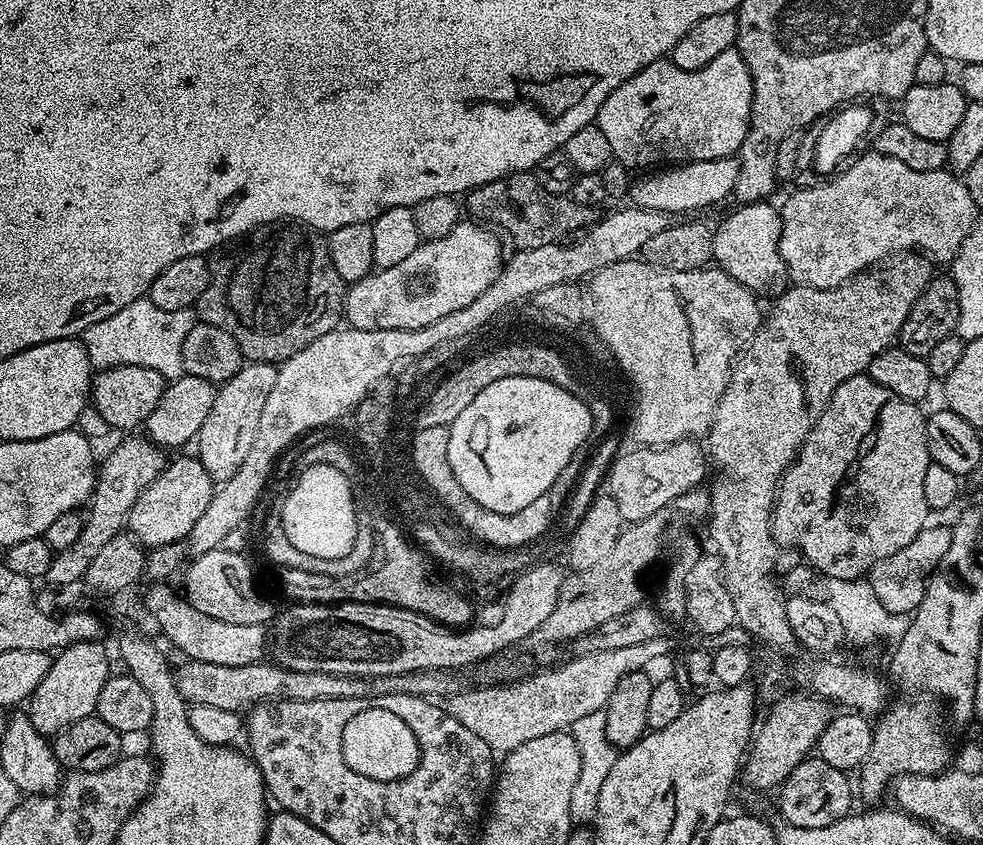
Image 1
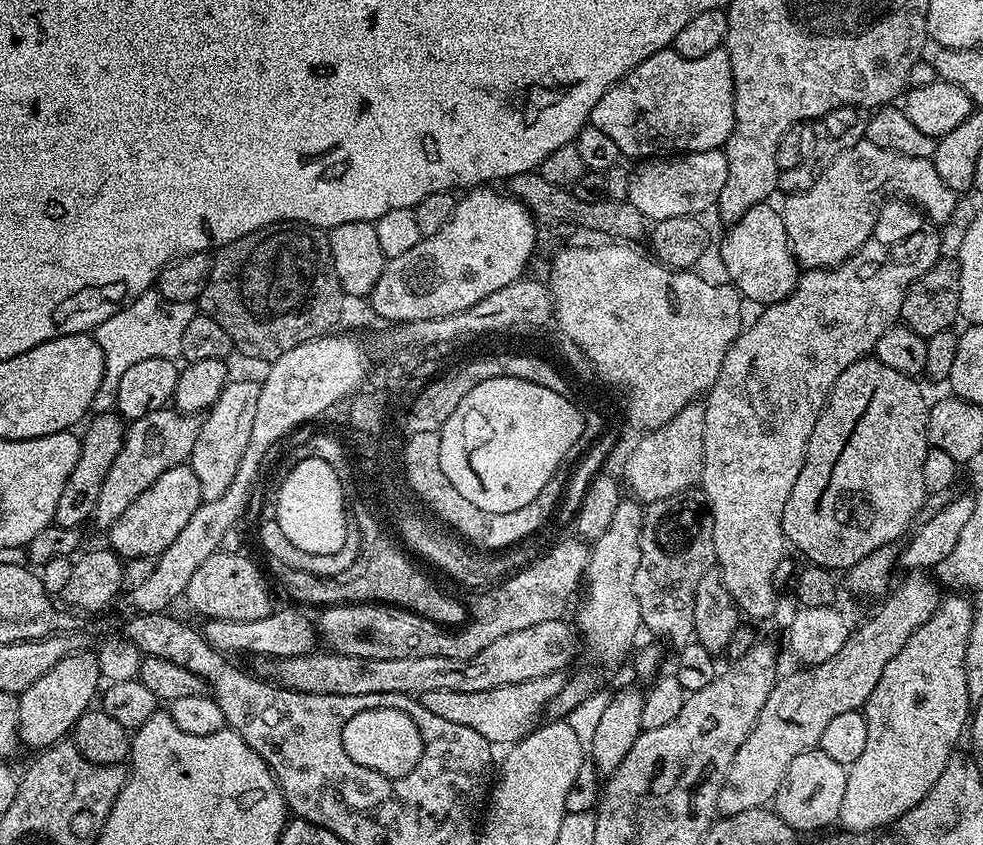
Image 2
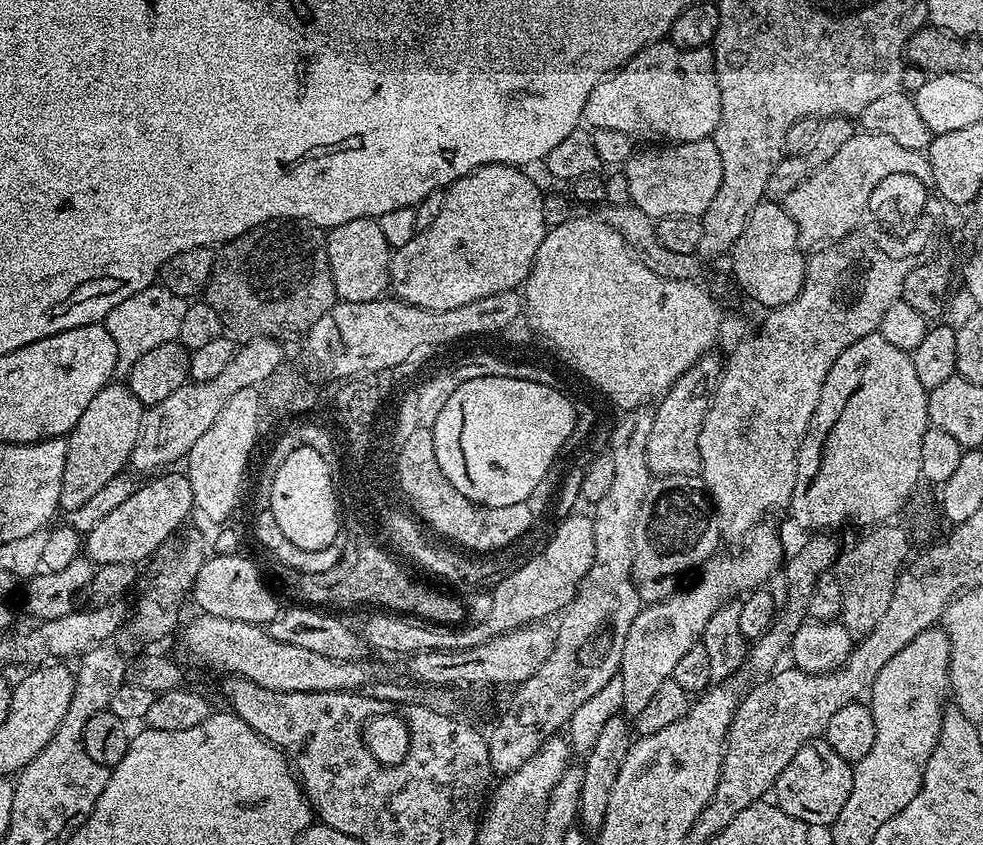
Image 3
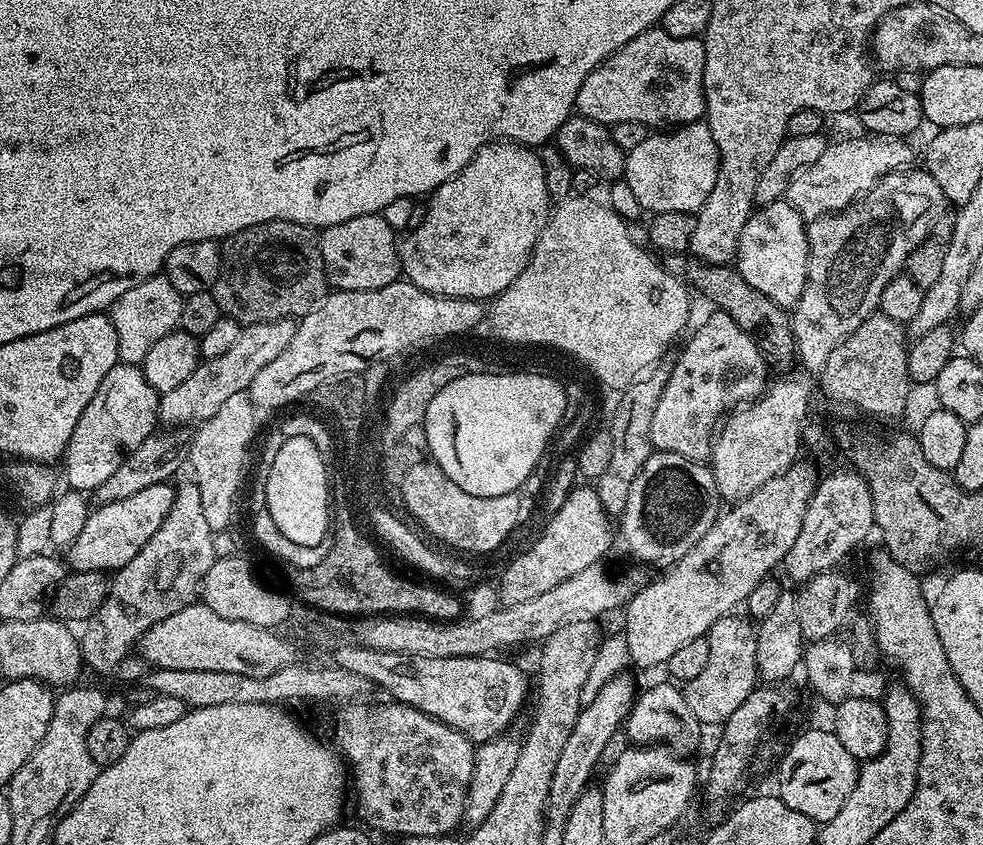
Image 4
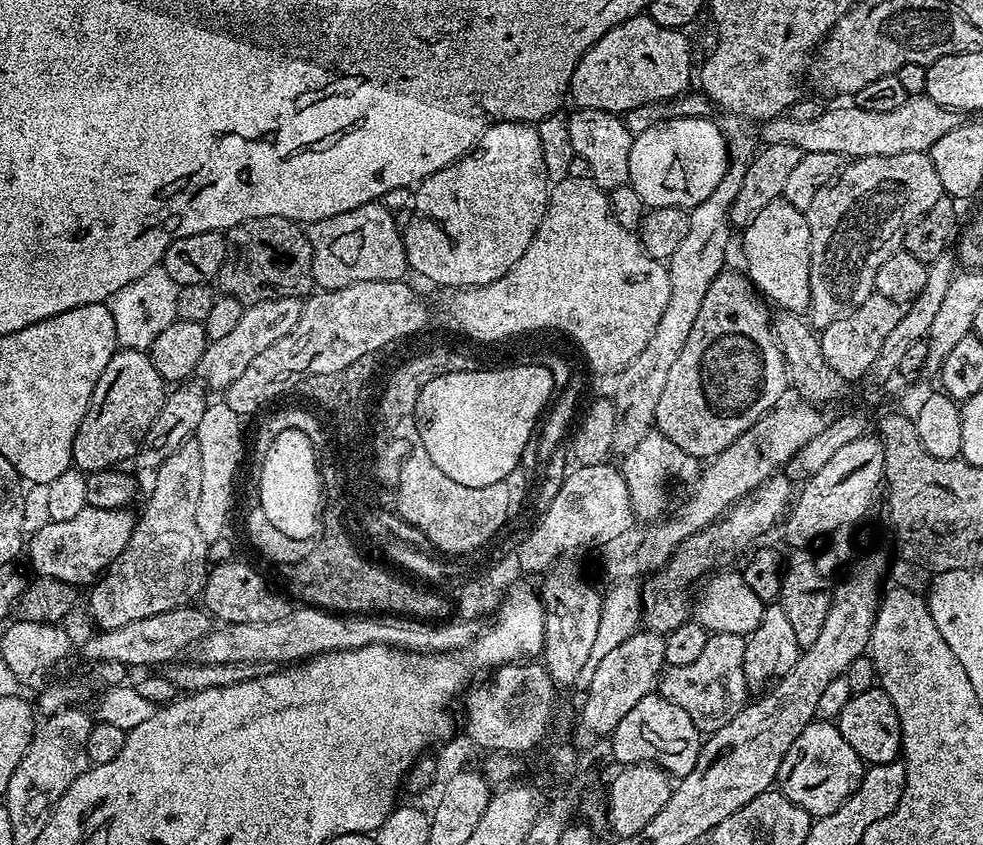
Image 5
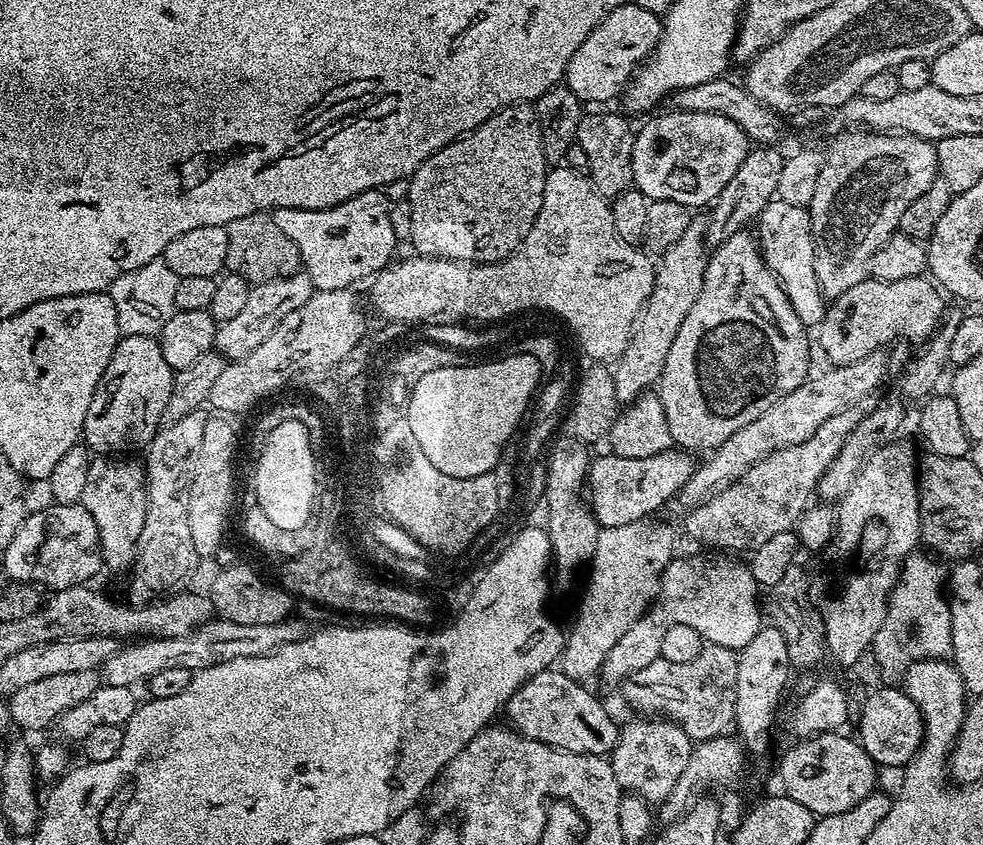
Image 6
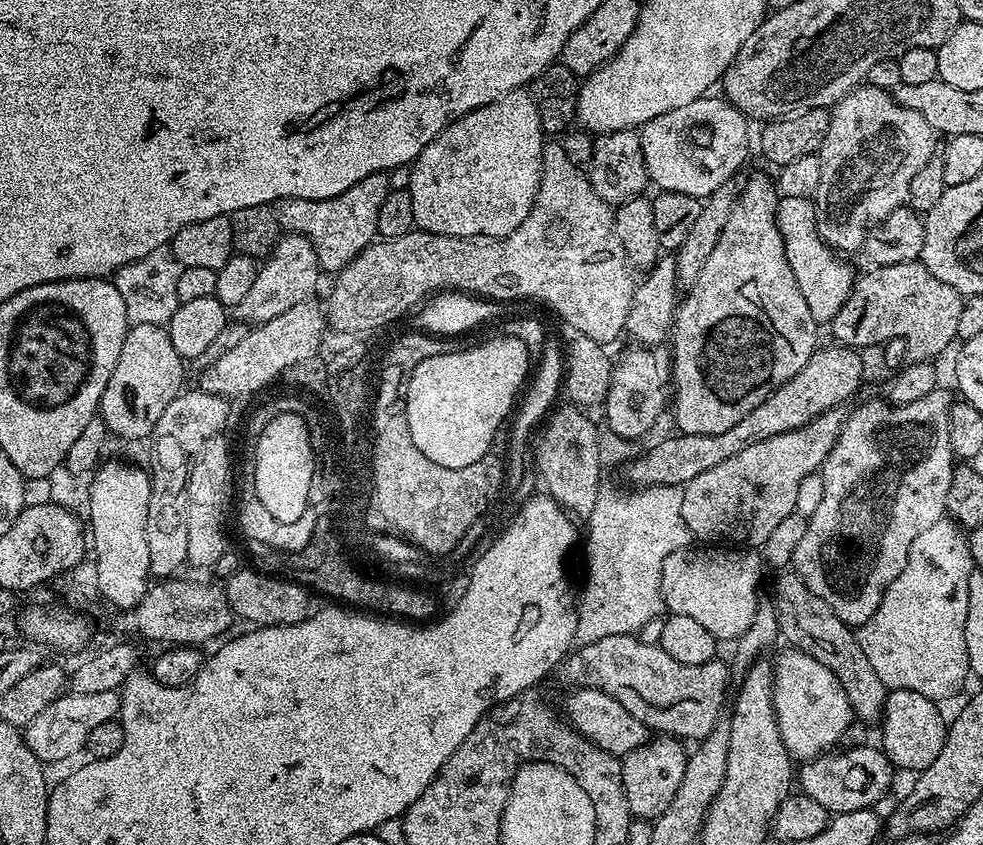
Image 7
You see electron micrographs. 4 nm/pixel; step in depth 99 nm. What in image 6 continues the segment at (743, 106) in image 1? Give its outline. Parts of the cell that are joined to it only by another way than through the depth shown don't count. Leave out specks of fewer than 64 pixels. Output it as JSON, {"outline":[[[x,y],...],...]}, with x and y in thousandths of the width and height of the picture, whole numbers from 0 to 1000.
{"outline":[[[637,2],[621,12],[621,17],[616,17],[616,21],[612,21],[600,40],[596,40],[596,50],[584,59],[574,84],[573,98],[598,125],[614,125],[610,123],[625,117],[627,112],[628,117],[647,89],[647,82],[667,58],[672,32],[673,24],[668,15],[653,12],[653,7],[645,2]]]}

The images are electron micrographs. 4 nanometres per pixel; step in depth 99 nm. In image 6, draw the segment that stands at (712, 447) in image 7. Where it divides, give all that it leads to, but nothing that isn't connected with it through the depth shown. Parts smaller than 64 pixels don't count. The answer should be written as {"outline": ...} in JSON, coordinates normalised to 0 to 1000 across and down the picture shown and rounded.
{"outline":[[[691,528],[661,537],[661,542],[633,542],[615,537],[601,546],[596,569],[596,591],[606,615],[615,625],[643,620],[667,606],[695,580],[709,554],[705,536]]]}

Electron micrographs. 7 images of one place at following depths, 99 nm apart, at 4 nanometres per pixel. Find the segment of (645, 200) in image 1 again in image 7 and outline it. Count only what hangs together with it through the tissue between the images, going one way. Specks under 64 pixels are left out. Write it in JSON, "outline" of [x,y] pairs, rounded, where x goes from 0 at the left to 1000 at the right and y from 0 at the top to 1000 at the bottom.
{"outline":[[[728,111],[669,135],[649,156],[660,214],[673,227],[721,232],[756,196],[761,185],[761,147],[762,138]]]}

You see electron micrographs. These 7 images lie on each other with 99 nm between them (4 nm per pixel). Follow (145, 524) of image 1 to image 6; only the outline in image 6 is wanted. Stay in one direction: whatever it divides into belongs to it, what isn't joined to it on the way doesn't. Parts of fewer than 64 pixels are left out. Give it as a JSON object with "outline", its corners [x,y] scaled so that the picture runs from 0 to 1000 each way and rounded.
{"outline":[[[56,594],[50,601],[25,609],[22,622],[18,622],[14,637],[10,637],[10,646],[6,646],[2,663],[4,663],[2,677],[9,688],[18,691],[36,691],[46,697],[49,695],[49,698],[67,698],[71,693],[90,691],[102,675],[104,676],[106,666],[105,656],[102,652],[100,622],[97,621],[91,604],[85,602],[82,595],[59,596]]]}

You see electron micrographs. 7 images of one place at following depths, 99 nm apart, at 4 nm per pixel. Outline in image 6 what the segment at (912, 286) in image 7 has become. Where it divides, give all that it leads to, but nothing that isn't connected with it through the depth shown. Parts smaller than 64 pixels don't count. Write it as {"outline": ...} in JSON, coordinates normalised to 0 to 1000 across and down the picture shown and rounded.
{"outline":[[[943,325],[914,329],[911,334],[881,329],[873,334],[873,338],[865,338],[861,348],[849,351],[839,363],[838,375],[832,386],[834,412],[846,425],[847,432],[857,432],[873,428],[887,415],[893,415],[897,409],[906,408],[917,400],[943,400],[956,387],[962,373],[959,354],[961,355],[961,351],[957,342]]]}

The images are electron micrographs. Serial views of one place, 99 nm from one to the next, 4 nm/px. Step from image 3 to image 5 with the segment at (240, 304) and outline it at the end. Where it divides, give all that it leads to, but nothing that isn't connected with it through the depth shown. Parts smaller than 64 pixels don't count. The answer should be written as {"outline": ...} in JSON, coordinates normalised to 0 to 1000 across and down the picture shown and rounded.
{"outline":[[[282,256],[254,258],[231,271],[230,305],[222,341],[227,349],[236,350],[249,362],[282,350],[312,351],[319,341],[317,292],[312,273],[302,262]]]}

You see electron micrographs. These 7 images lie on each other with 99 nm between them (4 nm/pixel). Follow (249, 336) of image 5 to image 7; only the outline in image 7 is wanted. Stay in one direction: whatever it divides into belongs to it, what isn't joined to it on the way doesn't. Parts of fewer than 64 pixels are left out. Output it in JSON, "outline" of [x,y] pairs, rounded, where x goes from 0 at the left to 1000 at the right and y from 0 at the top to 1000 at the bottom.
{"outline":[[[286,278],[261,321],[254,348],[246,353],[242,366],[243,378],[259,386],[275,381],[275,376],[283,376],[283,372],[291,372],[295,362],[303,362],[303,357],[318,354],[322,349],[320,346],[326,336],[326,327],[328,318],[317,288],[309,279]]]}

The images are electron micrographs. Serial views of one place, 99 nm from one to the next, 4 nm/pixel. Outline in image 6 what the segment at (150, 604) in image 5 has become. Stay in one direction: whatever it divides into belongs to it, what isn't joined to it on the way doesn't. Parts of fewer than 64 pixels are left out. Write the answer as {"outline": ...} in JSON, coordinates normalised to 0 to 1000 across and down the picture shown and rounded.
{"outline":[[[207,486],[195,488],[174,498],[164,505],[159,515],[151,522],[149,536],[151,541],[144,544],[150,560],[151,593],[149,594],[148,621],[144,625],[142,640],[139,644],[138,660],[132,671],[129,709],[134,712],[154,712],[178,702],[183,691],[199,672],[201,659],[197,651],[197,637],[193,637],[193,570],[197,566],[197,548],[201,533],[205,529],[205,512],[210,510],[213,493]]]}

